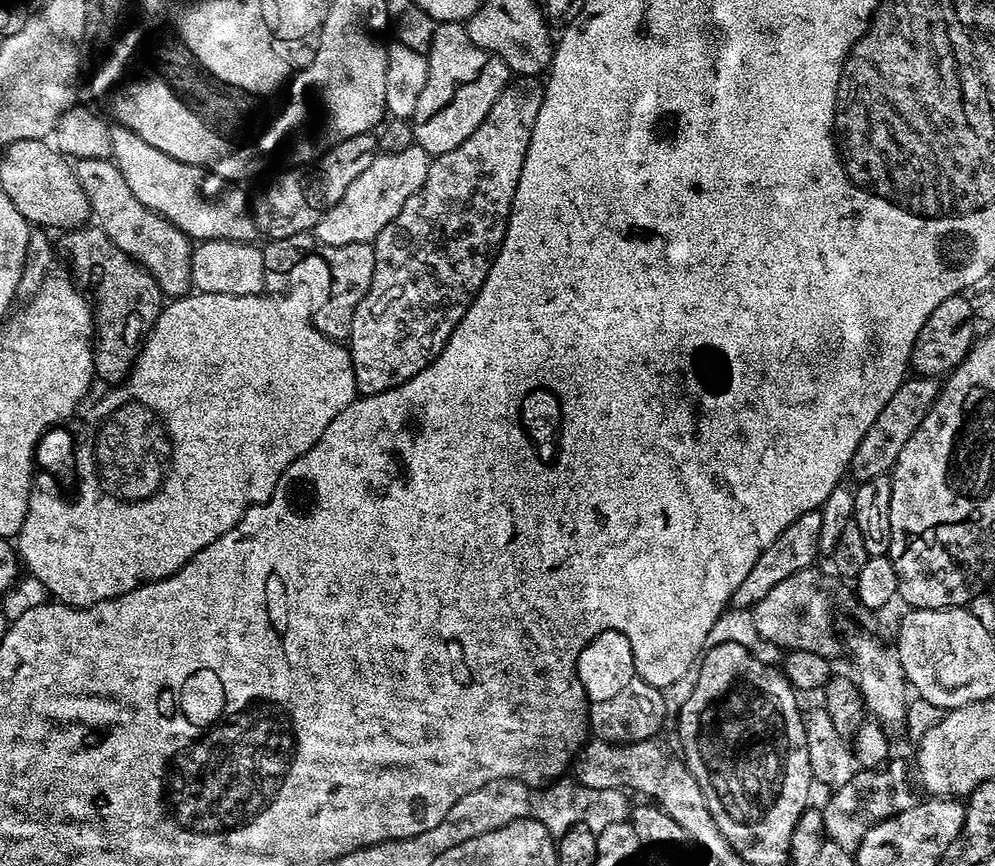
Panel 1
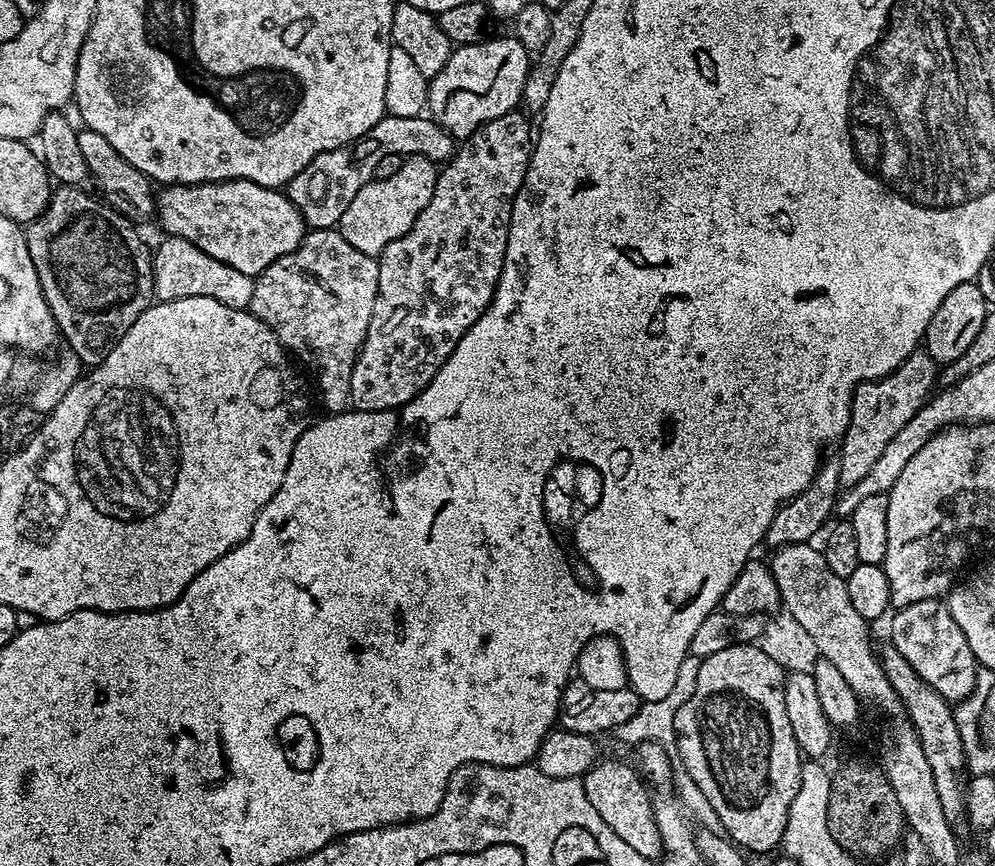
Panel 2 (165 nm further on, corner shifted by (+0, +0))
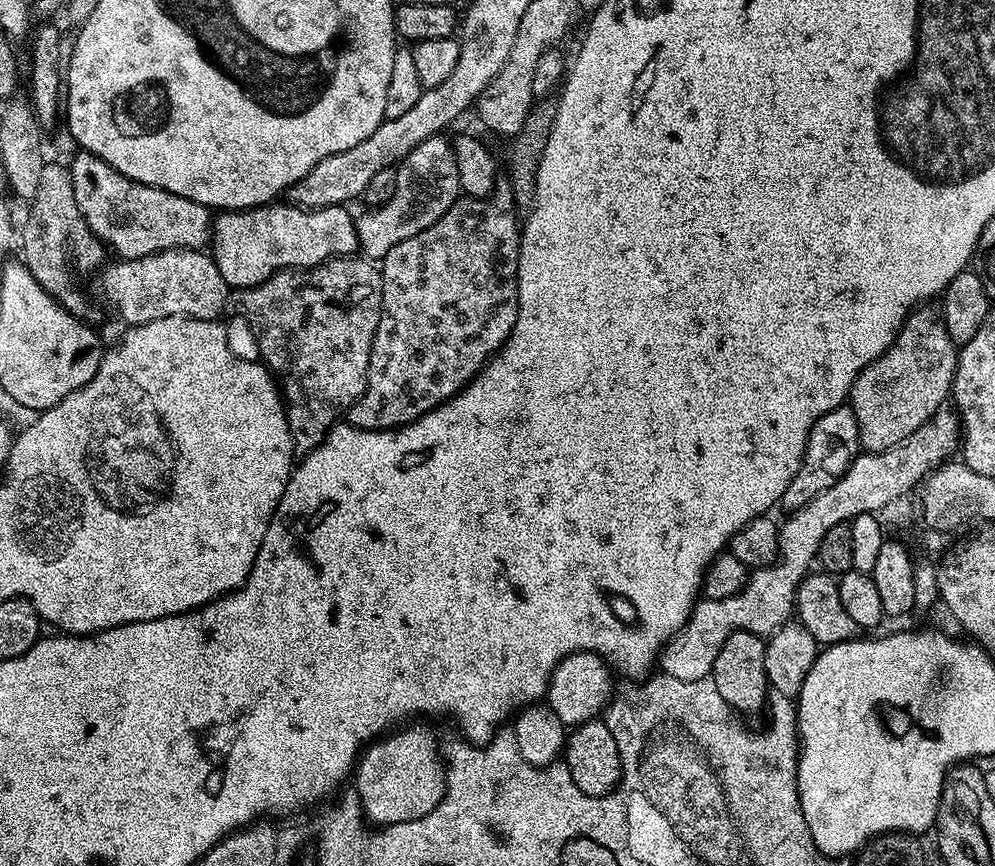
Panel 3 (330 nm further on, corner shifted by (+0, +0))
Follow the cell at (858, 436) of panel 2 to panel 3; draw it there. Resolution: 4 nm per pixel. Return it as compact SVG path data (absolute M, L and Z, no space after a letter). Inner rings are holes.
M932 306L913 307L892 345L860 371L852 384L850 406L858 418L858 438L864 452L890 450L949 403L958 346L946 330L943 311L928 307Z

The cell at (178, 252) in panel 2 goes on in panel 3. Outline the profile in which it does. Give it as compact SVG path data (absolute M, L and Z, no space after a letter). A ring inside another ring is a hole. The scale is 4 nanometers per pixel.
M175 248L146 258L115 263L109 263L103 269L100 288L109 306L125 320L125 325L145 324L171 316L215 320L221 315L220 311L225 311L230 289L222 274L218 274L218 266L207 251Z

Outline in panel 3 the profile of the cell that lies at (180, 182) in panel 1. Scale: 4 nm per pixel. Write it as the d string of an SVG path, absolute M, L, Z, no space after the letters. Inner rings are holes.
M287 202L224 210L212 222L210 255L229 289L253 288L276 272L313 268L333 258L353 255L359 249L360 239L353 213L348 210L339 204L305 210Z

